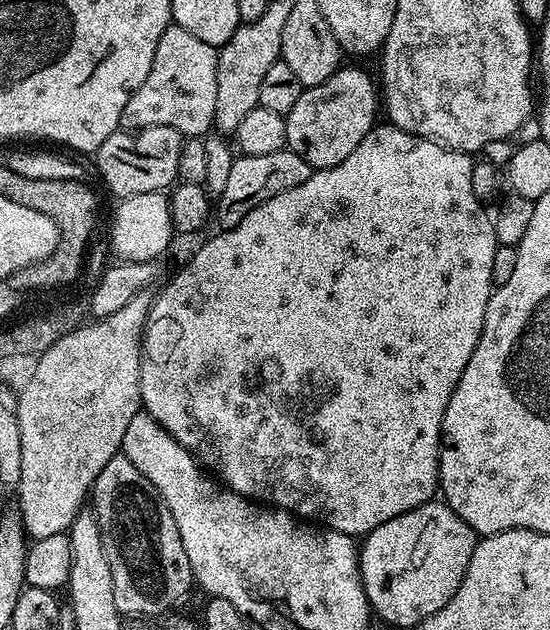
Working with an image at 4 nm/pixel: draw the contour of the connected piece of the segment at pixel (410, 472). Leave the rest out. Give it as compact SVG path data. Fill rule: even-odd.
M376 125L371 128L371 137L395 137L399 139L399 145L391 147L403 147L401 151L385 149L389 143L377 143L377 139L369 139L361 143L359 161L341 161L332 167L321 167L312 170L309 181L301 181L293 189L285 189L277 193L277 197L269 197L269 201L258 203L236 227L228 227L220 230L220 235L207 239L195 251L195 256L168 281L163 287L163 292L154 296L151 304L151 312L147 315L147 324L143 330L143 349L141 352L141 407L146 414L153 416L155 421L162 425L164 431L171 434L172 439L179 442L208 472L214 473L234 494L242 495L244 500L258 501L263 505L274 505L276 508L290 511L292 516L302 517L307 521L314 521L316 524L324 523L324 528L332 532L348 537L365 537L377 525L397 517L401 513L409 513L421 505L432 502L436 498L439 486L439 440L443 433L443 418L445 409L449 405L449 397L453 397L453 389L457 389L457 381L461 381L461 373L465 373L465 365L469 365L469 357L473 357L473 349L477 349L477 341L481 337L481 329L485 321L485 309L488 301L491 300L493 284L493 253L497 246L495 242L495 225L488 208L479 202L478 197L473 193L473 159L466 151L452 151L434 139L426 139L420 135L414 135L408 131L393 133L390 125Z

